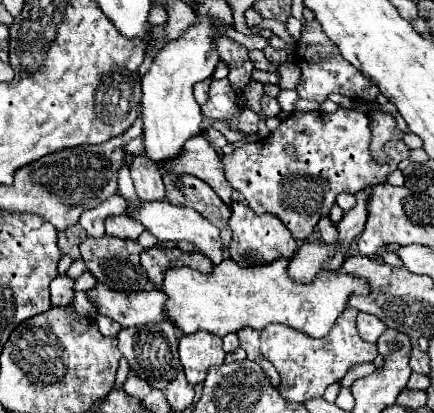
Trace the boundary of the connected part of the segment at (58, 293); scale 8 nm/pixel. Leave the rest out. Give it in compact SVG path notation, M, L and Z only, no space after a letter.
M56 276L50 284L50 294L52 294L52 306L68 306L72 302L72 280L68 276Z

